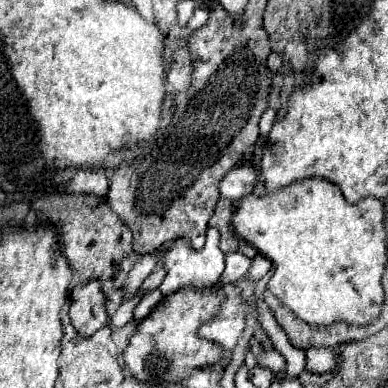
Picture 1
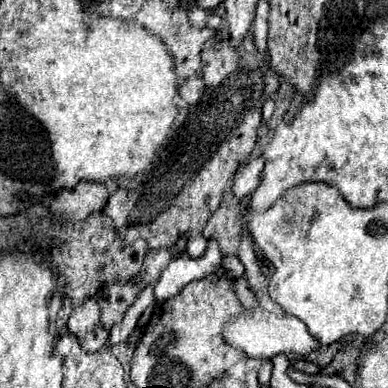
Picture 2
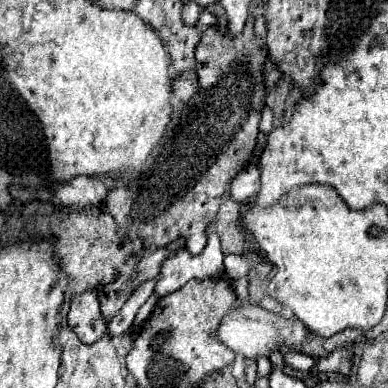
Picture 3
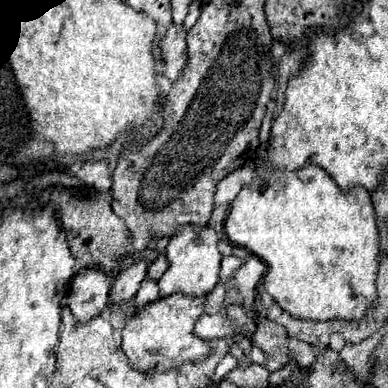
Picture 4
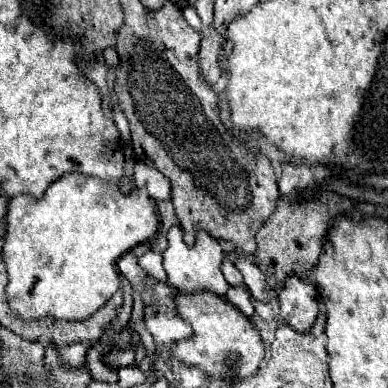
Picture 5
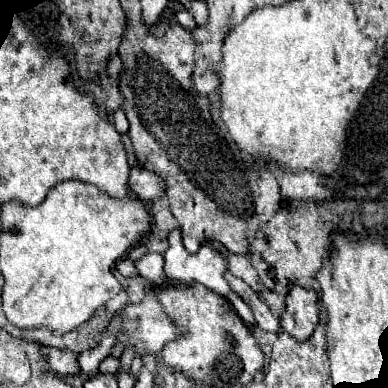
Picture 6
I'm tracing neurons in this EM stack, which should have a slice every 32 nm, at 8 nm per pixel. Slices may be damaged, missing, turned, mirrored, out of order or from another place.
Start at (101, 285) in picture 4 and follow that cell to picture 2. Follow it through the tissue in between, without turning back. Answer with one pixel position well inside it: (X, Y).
(84, 321)

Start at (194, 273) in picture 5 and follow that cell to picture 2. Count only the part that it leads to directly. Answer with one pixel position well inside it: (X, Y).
(182, 270)

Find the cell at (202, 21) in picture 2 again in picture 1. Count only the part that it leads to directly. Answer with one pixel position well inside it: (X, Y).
(185, 8)

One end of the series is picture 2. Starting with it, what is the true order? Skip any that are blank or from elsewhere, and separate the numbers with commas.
2, 3, 6, 1, 5, 4

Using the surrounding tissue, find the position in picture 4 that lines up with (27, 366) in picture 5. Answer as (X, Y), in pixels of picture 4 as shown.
(355, 372)

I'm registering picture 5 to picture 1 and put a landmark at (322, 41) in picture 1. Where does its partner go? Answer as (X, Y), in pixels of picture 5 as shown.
(65, 41)

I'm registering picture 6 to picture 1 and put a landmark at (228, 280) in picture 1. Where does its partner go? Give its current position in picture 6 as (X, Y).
(159, 280)

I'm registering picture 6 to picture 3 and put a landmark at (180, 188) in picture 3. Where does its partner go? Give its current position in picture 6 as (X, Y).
(207, 188)

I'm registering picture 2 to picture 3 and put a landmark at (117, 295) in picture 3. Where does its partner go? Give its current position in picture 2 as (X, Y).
(118, 299)

